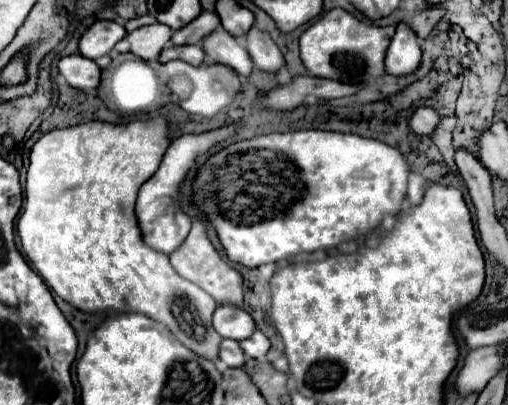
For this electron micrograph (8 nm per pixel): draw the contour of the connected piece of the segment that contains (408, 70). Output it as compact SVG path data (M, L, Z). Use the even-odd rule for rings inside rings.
M400 22L386 52L386 74L408 76L418 70L420 62L422 62L420 40L404 22Z

